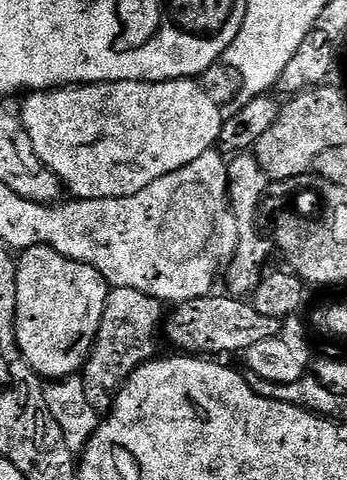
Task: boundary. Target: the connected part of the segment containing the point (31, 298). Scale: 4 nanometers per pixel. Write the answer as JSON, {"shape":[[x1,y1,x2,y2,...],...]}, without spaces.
{"shape":[[46,246,25,248,16,260,16,344,45,381,66,380,83,369,106,310,110,286,86,262,74,262]]}

